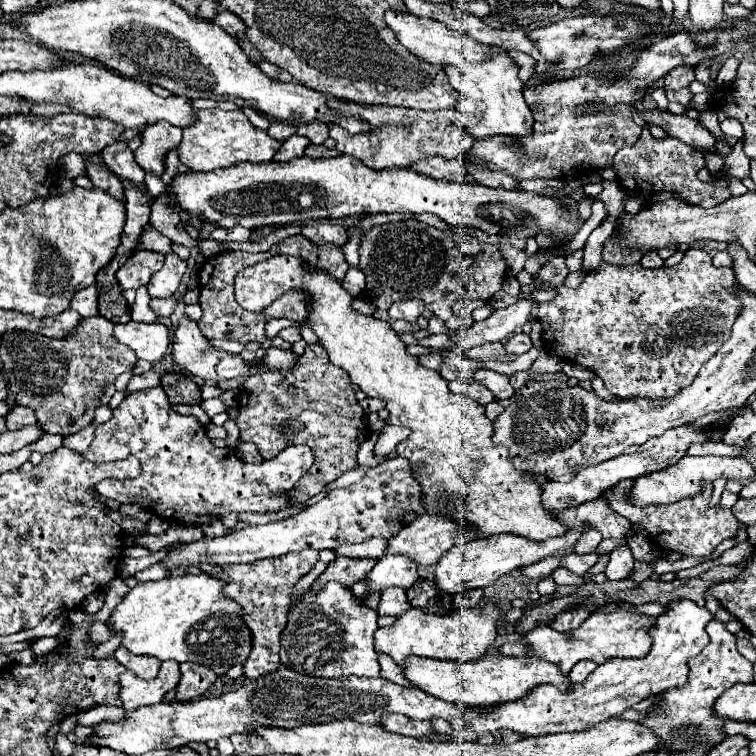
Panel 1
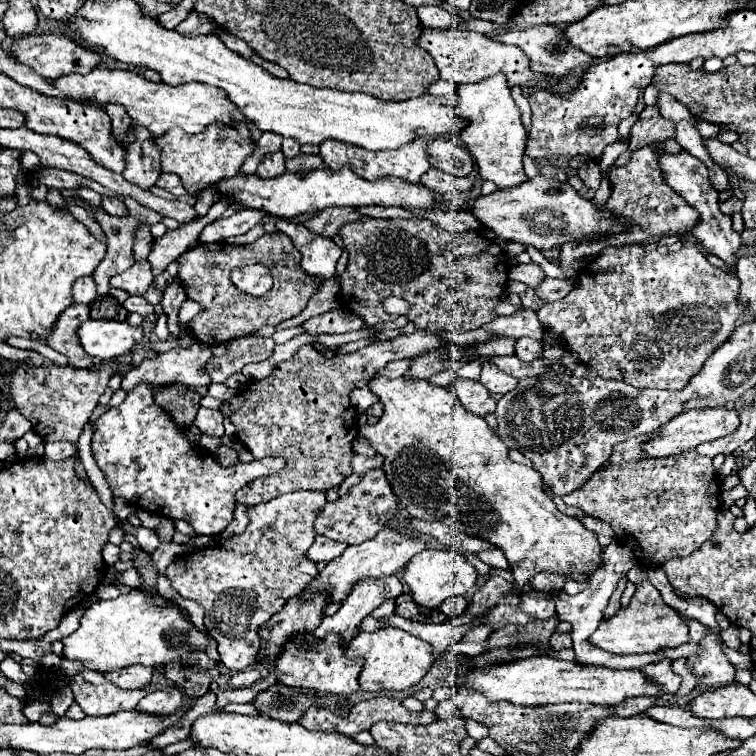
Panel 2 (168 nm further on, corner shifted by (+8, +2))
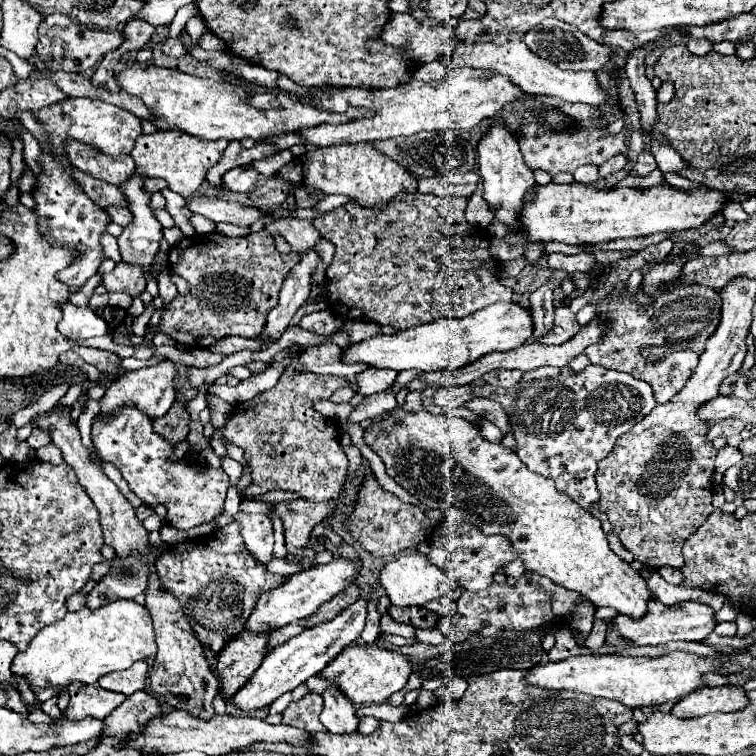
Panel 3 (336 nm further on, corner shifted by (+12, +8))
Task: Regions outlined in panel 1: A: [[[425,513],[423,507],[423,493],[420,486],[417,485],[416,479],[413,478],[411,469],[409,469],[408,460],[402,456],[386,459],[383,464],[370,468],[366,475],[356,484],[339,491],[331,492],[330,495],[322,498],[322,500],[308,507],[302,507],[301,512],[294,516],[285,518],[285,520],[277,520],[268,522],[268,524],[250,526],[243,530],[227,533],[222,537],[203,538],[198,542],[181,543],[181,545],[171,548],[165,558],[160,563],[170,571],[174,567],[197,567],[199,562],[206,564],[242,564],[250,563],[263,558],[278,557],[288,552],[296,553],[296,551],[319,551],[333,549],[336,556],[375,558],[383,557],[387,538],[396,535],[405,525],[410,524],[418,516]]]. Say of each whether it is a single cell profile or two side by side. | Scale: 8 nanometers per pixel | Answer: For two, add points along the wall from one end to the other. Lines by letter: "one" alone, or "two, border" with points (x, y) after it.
A: two, border (386, 539), (372, 536), (360, 542), (352, 544), (343, 543), (332, 548)

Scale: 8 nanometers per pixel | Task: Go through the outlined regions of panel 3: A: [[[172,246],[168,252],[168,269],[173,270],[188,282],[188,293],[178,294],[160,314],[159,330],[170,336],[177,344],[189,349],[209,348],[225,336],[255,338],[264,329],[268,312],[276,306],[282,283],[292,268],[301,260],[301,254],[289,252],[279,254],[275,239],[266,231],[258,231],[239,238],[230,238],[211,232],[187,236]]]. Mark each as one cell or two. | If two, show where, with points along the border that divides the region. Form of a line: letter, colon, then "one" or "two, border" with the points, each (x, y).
A: one

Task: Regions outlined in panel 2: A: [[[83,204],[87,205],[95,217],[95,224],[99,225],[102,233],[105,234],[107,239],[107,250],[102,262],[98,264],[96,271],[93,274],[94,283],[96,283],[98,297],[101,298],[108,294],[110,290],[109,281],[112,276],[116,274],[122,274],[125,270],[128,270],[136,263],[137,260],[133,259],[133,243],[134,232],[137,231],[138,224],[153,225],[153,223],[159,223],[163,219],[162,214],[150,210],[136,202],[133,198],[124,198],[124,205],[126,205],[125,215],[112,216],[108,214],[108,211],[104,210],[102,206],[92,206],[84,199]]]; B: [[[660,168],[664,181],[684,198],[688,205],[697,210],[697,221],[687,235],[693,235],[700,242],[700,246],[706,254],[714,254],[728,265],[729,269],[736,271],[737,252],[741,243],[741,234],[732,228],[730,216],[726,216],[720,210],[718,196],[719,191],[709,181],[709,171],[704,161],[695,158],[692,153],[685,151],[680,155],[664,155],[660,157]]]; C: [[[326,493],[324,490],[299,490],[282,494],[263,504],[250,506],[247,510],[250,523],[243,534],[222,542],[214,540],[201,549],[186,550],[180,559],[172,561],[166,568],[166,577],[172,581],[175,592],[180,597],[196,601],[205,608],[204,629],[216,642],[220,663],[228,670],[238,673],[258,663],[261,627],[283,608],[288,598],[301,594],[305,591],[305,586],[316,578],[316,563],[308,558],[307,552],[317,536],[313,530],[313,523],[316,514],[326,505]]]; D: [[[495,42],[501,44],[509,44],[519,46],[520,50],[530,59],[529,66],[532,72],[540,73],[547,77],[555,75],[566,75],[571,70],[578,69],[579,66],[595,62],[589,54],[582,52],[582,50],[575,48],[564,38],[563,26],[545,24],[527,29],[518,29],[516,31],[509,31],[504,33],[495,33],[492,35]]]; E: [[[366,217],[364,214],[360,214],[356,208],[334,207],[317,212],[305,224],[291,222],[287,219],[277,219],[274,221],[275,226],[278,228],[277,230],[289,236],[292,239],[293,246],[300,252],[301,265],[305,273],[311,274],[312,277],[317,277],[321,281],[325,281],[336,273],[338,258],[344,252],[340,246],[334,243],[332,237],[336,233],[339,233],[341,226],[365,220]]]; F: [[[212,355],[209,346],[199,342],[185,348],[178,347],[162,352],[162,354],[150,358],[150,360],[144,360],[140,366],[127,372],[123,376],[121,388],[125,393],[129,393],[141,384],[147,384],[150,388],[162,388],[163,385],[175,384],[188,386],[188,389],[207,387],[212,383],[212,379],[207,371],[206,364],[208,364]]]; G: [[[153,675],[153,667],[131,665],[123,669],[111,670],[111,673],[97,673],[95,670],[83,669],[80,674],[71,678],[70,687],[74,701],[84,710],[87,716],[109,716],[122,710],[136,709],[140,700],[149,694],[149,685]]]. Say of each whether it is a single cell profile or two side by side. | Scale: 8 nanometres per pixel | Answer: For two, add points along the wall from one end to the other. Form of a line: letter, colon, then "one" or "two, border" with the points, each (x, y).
A: one
B: one
C: one
D: one
E: two, border (304, 225), (316, 233), (327, 235), (331, 238)
F: one
G: two, border (105, 673), (104, 675), (109, 681), (121, 688), (147, 687)

